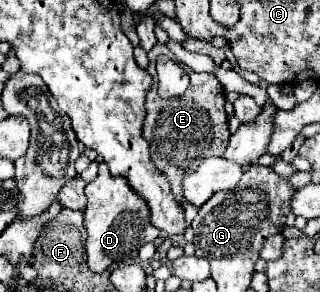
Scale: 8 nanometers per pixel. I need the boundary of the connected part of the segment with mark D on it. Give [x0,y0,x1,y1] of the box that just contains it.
[85,162,160,274]

